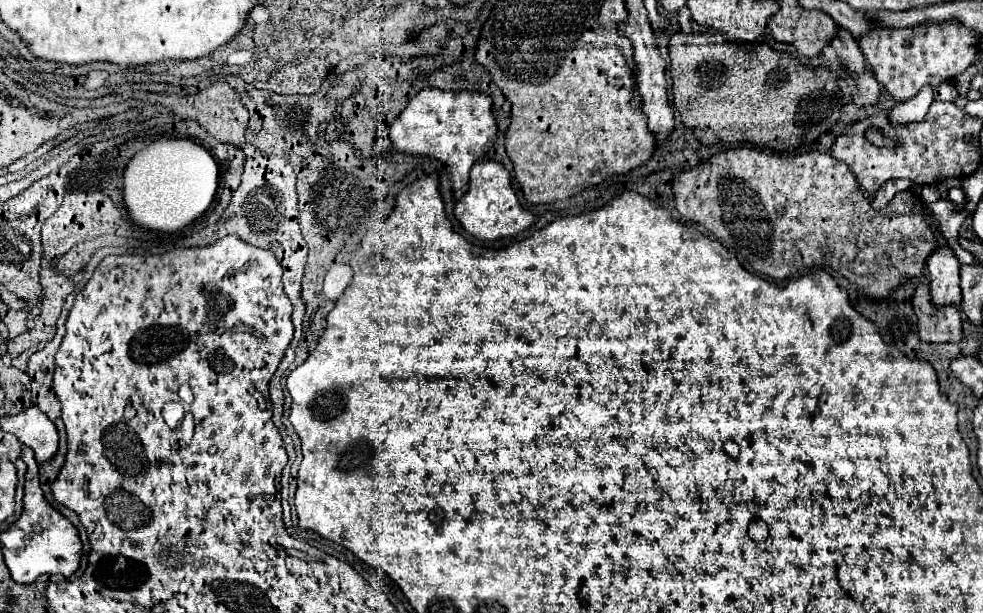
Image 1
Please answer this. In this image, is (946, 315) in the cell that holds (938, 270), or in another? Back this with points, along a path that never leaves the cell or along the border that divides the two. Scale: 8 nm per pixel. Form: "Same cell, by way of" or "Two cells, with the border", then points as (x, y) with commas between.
Two cells, with the border (926, 277), (930, 279), (930, 295), (935, 306), (941, 307), (953, 305), (960, 308)

